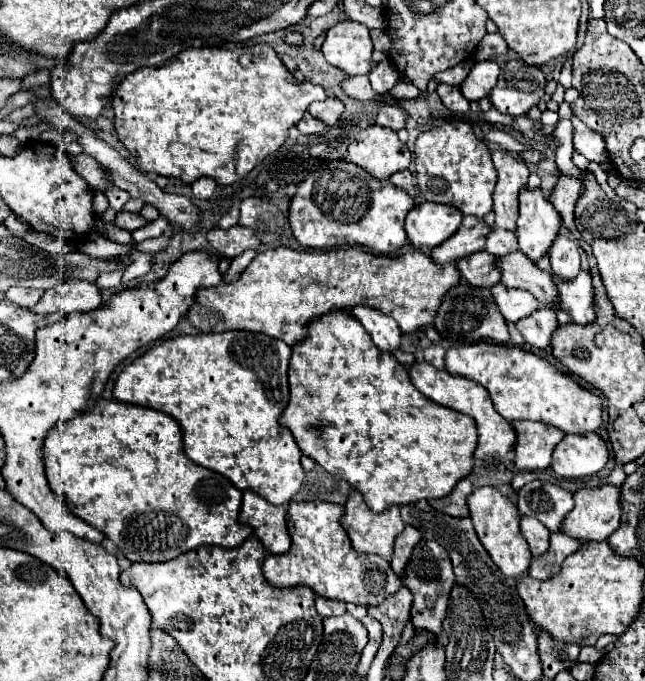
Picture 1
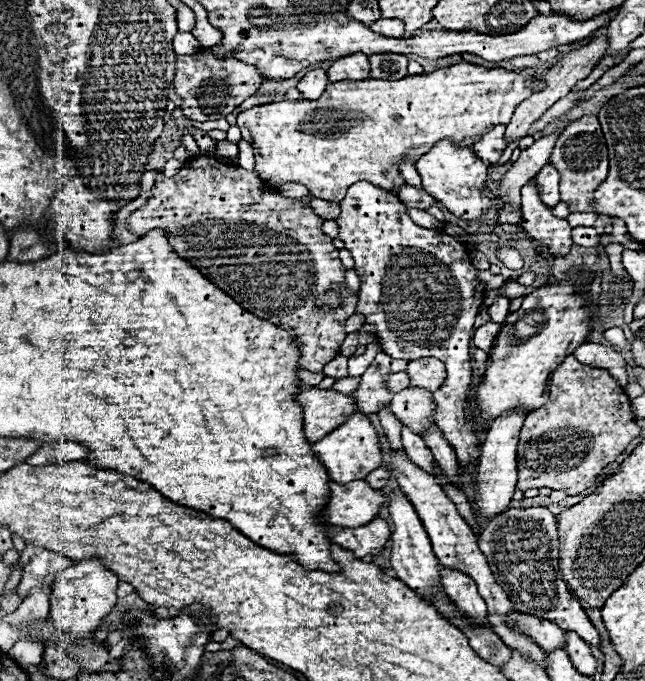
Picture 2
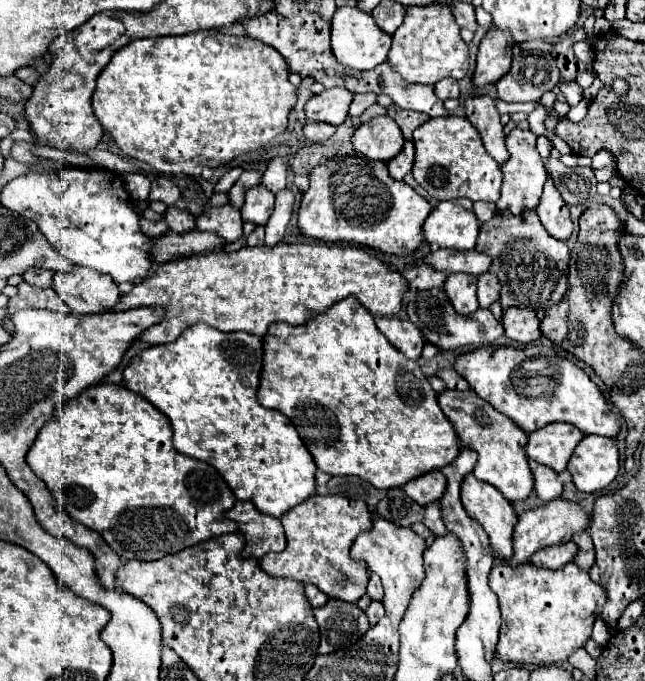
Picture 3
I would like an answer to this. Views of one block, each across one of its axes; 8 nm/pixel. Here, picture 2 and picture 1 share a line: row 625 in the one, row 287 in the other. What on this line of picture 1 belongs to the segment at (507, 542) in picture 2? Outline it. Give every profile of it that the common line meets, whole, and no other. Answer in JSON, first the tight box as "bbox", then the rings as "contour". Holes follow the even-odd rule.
{"bbox":[552,272,594,324],"contour":[[[580,272],[572,280],[558,278],[552,274],[554,284],[558,288],[556,308],[564,310],[572,316],[574,324],[590,324],[594,322],[594,302],[592,302],[592,278],[590,272]]]}

